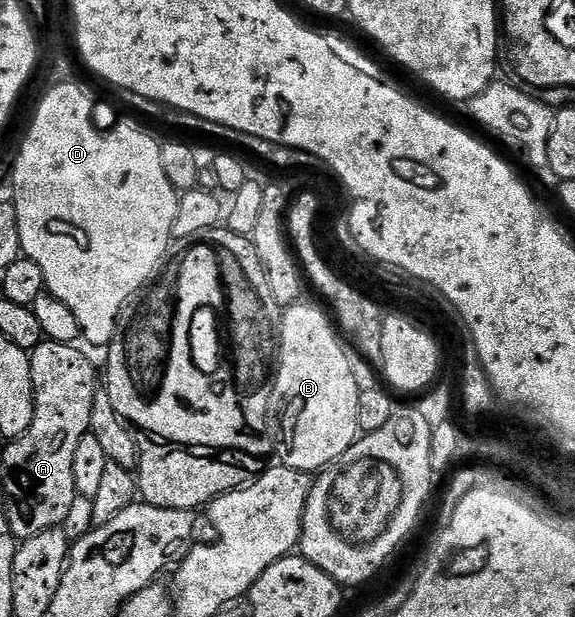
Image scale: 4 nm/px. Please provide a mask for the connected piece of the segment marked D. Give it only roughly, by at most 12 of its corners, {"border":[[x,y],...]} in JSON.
{"border":[[44,99],[18,237],[107,348],[180,195],[142,128]]}

